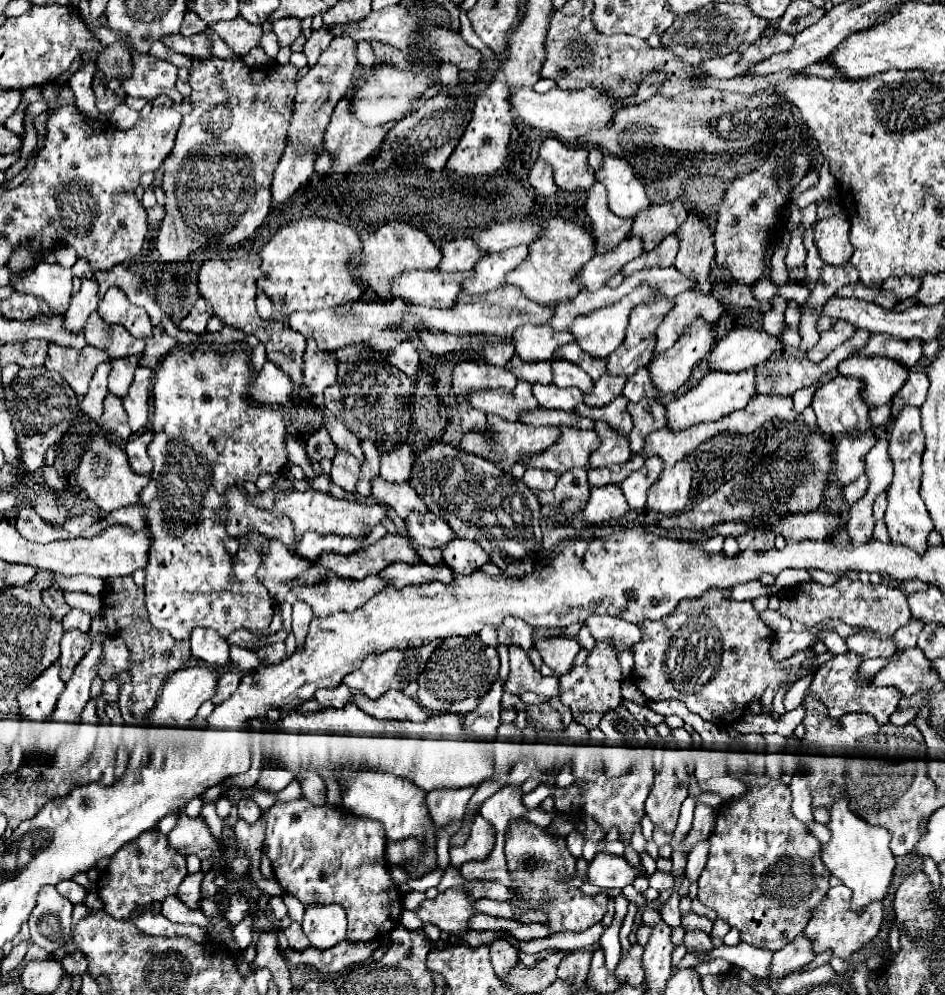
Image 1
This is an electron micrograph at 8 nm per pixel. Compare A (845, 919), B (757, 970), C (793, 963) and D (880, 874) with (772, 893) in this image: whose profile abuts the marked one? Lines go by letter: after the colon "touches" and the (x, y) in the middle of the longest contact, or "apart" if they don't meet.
A: touches (814, 908)
B: touches (757, 946)
C: touches (788, 943)
D: touches (822, 860)

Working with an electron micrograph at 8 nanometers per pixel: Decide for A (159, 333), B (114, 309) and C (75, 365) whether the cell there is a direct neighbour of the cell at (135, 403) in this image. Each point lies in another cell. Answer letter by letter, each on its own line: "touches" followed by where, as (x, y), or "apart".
A: touches (147, 366)
B: apart
C: apart

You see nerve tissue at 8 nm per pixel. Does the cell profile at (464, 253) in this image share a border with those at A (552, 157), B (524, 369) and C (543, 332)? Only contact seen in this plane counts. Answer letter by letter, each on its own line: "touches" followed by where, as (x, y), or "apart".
A: apart
B: apart
C: apart

